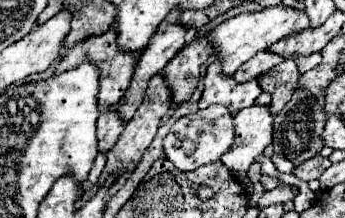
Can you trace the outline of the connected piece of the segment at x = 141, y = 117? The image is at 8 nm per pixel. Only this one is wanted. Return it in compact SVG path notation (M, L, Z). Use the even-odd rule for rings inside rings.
M158 75L158 77L152 77L152 79L150 79L150 85L148 85L148 89L146 89L146 95L144 95L144 99L142 99L142 103L140 103L140 107L136 109L134 117L126 123L124 133L120 135L120 139L118 139L118 143L114 145L114 149L108 153L108 161L106 161L106 167L104 167L104 171L102 171L98 183L96 183L90 191L86 191L88 199L92 199L92 197L98 193L98 189L102 189L104 183L106 183L110 177L116 177L116 181L118 181L118 179L124 177L126 171L134 171L134 169L138 167L138 163L140 163L140 159L142 159L142 153L144 153L144 151L148 149L148 145L152 143L152 139L154 139L154 135L156 135L156 131L158 131L158 127L160 127L160 121L162 121L162 117L164 117L168 111L170 111L170 91L168 91L168 85L164 83L164 79L162 79L160 75Z

